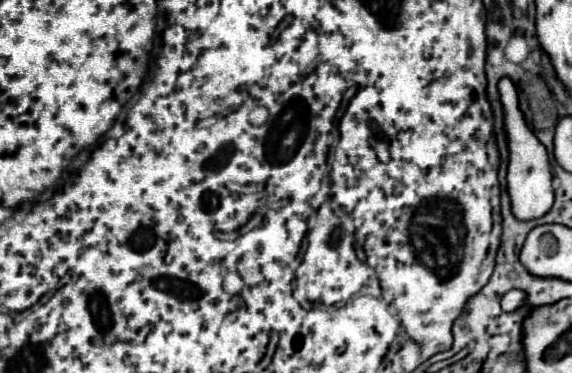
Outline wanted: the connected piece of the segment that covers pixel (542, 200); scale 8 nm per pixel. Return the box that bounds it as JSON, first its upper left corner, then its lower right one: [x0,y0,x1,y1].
[498,78,554,220]

